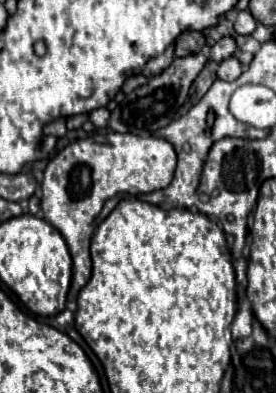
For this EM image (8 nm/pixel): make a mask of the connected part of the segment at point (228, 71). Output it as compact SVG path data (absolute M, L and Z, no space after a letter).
M229 57L229 59L219 63L219 69L217 69L217 77L219 79L235 81L239 75L241 75L241 63L239 63L237 57Z

